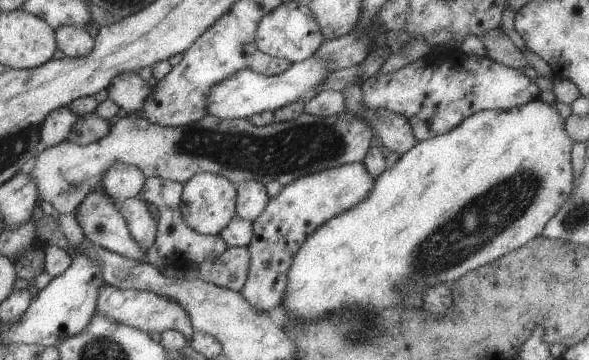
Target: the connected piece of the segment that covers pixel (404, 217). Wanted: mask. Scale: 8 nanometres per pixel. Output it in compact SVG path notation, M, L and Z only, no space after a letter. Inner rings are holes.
M539 98L533 101L527 102L519 107L511 108L510 110L494 110L486 109L472 113L468 118L465 118L460 124L457 124L452 130L445 132L444 134L418 141L412 148L409 148L400 158L394 163L391 168L384 169L374 180L372 188L368 191L368 194L360 200L358 204L352 205L348 210L334 215L332 218L325 220L319 227L316 227L300 244L295 255L292 256L291 263L289 264L287 273L285 274L285 287L282 300L279 304L284 309L283 324L286 325L302 325L303 323L315 323L319 319L322 319L327 313L340 314L340 312L358 312L358 310L370 310L370 312L376 312L376 310L384 310L392 307L402 307L403 309L420 309L423 306L425 291L440 283L450 284L456 279L459 279L463 274L466 274L469 270L481 267L486 263L492 262L506 253L512 252L517 248L520 248L523 244L526 244L529 240L535 239L540 236L543 226L556 214L556 211L560 208L560 205L568 198L568 195L572 191L572 166L570 165L570 148L573 141L568 137L564 131L564 120L556 113L555 105L549 105L542 102Z

